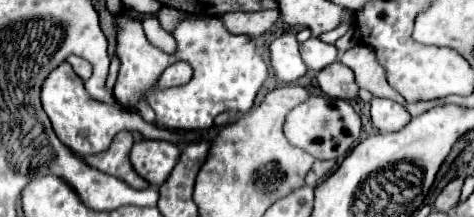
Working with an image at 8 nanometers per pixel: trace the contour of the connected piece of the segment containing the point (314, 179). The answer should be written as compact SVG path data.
M317 160L317 162L313 164L313 168L309 170L305 182L307 182L309 186L317 186L319 182L323 182L323 180L331 174L333 168L335 168L335 160Z

